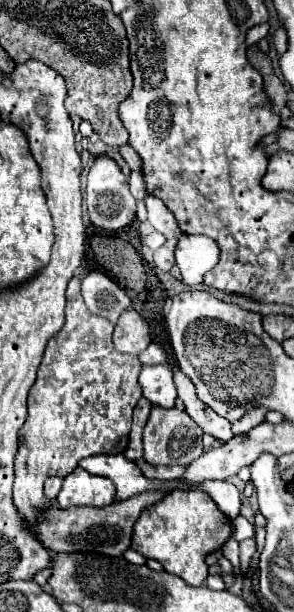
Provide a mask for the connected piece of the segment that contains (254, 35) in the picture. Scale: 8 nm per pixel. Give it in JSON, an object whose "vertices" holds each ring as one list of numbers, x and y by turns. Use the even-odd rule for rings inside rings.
{"vertices":[[264,22,264,24,260,24,260,26,254,26,252,30,248,30,246,42,248,42,248,44,256,44,260,38,268,36,268,32,270,32,270,24,268,24,268,22]]}

